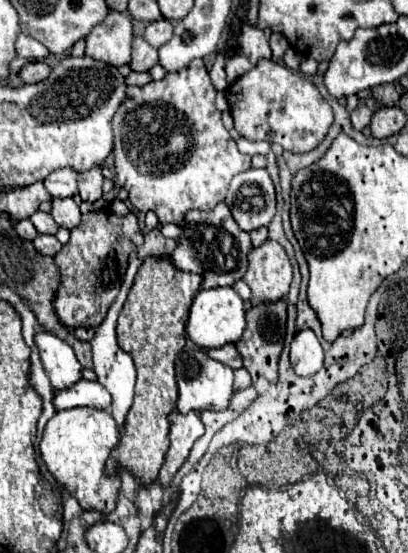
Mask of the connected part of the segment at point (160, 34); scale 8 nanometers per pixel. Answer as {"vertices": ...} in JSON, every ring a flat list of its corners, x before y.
{"vertices":[[158,19,148,23,146,31,144,31,144,39,152,45,152,47,162,47,170,37,172,37,172,29,174,25,168,19]]}

